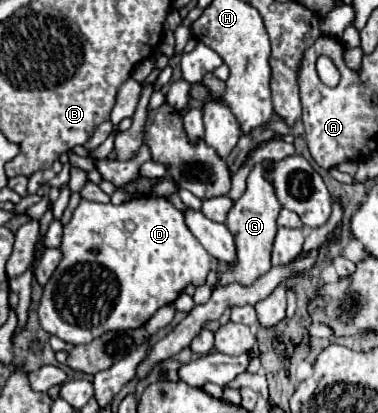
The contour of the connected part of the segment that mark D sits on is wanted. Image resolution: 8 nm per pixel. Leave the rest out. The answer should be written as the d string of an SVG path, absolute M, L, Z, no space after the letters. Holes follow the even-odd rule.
M142 195L120 205L102 205L82 199L74 209L70 223L64 225L62 253L64 259L52 273L50 281L44 285L44 295L38 313L42 329L50 335L60 337L68 345L90 343L92 339L108 331L126 331L142 327L160 307L174 303L188 283L194 283L196 287L204 285L208 271L214 271L218 265L218 259L212 259L212 255L208 255L200 241L192 235L184 221L184 215L166 197L156 195ZM108 225L124 229L128 237L126 249L114 251L110 245L104 243L104 229ZM94 247L100 251L98 255L92 253Z

